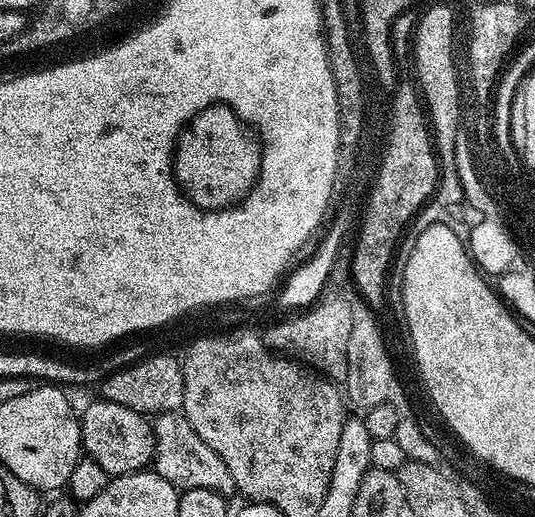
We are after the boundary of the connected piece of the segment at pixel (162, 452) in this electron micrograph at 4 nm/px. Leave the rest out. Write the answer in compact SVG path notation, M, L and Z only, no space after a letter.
M165 411L163 415L157 416L153 420L153 424L154 462L152 467L160 477L164 477L173 487L179 489L188 487L192 489L212 489L224 496L229 496L235 490L232 473L228 473L228 465L224 465L224 461L220 461L220 457L216 457L216 453L212 453L212 449L208 449L208 445L204 445L204 441L200 441L196 429L192 429L192 425L186 420L185 415L177 411Z

